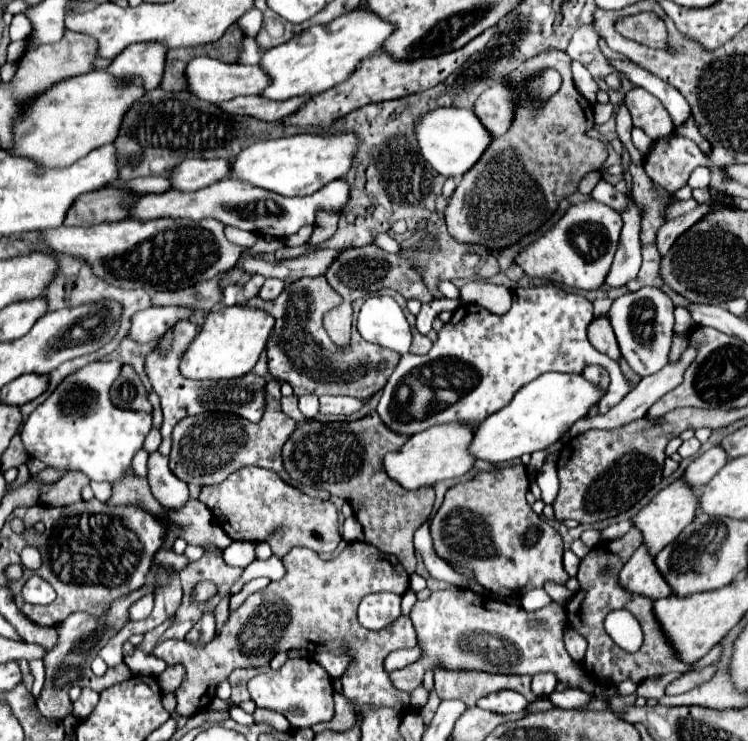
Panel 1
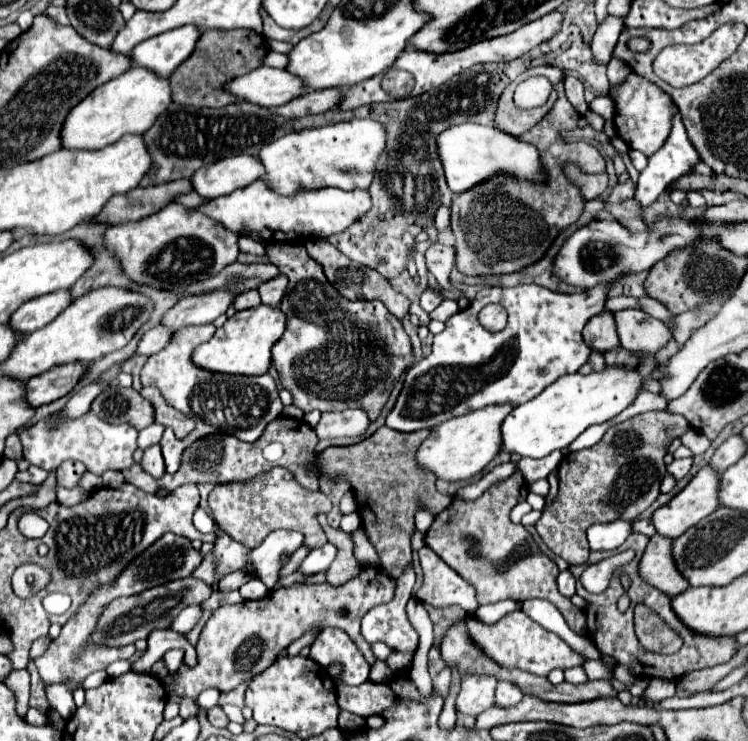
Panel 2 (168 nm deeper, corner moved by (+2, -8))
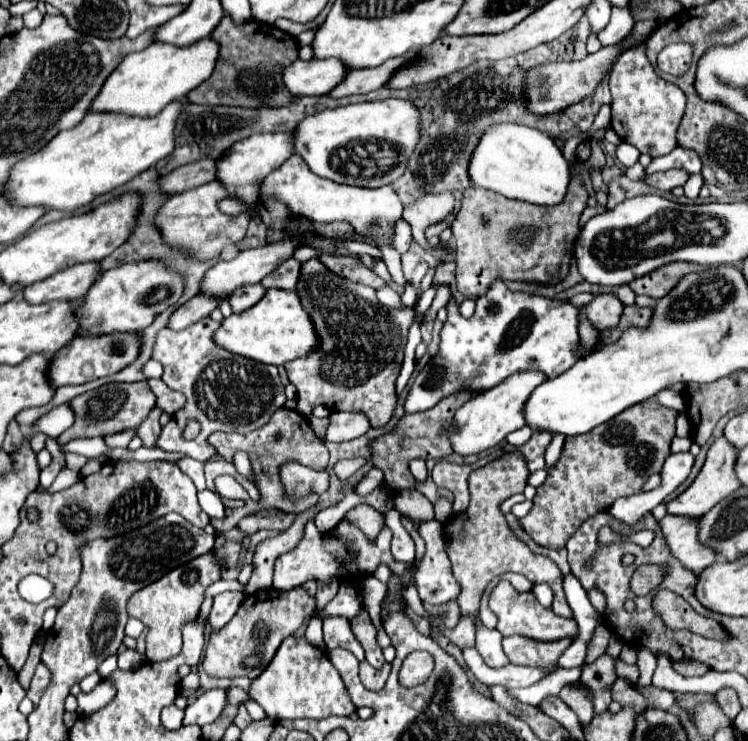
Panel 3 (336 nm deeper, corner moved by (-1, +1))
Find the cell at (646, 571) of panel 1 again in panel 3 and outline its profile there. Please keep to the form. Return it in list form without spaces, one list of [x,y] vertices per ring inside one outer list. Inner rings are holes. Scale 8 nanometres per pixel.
[[[665,516],[659,522],[665,542],[673,554],[687,570],[693,574],[699,574],[707,566],[715,562],[715,552],[711,548],[705,548],[697,540],[697,520],[693,518],[677,518],[677,516]]]

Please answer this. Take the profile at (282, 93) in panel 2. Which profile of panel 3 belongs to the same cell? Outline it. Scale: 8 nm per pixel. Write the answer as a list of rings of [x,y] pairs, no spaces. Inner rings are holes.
[[[295,60],[283,68],[283,84],[293,96],[323,96],[343,80],[345,66],[335,60]]]

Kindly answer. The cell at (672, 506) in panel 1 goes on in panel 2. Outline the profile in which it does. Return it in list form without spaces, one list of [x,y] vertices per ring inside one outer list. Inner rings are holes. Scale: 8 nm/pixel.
[[[704,465],[696,477],[670,501],[670,505],[660,507],[654,515],[652,521],[656,525],[656,531],[664,537],[676,539],[680,537],[686,529],[690,529],[692,525],[696,525],[698,521],[702,521],[704,517],[708,517],[710,513],[714,513],[720,503],[718,503],[718,489],[720,489],[720,475],[716,475],[716,471],[710,465]]]

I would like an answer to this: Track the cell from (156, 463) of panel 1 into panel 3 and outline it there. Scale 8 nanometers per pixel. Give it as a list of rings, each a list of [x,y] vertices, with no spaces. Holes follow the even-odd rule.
[[[155,408],[145,420],[143,424],[137,428],[137,436],[143,440],[145,448],[155,448],[155,442],[161,434],[161,424],[159,424],[159,416],[161,416],[161,408]]]

